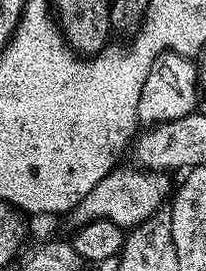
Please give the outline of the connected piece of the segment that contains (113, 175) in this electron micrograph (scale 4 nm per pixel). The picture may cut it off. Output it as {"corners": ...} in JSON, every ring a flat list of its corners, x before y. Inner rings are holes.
{"corners":[[130,168,131,170,112,169,102,180,71,209,69,221,72,227,78,228,89,224,93,220,109,220,113,224,130,228,140,226,154,214,164,209,165,203,172,197,172,175,158,170],[164,201,164,202,163,202]]}

